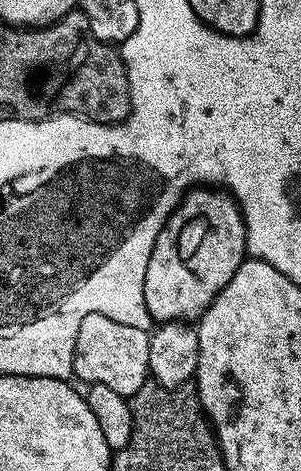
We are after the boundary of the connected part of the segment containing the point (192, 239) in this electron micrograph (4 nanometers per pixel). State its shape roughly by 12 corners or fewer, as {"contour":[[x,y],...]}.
{"contour":[[221,188],[189,191],[160,228],[146,311],[197,319],[247,257]]}

